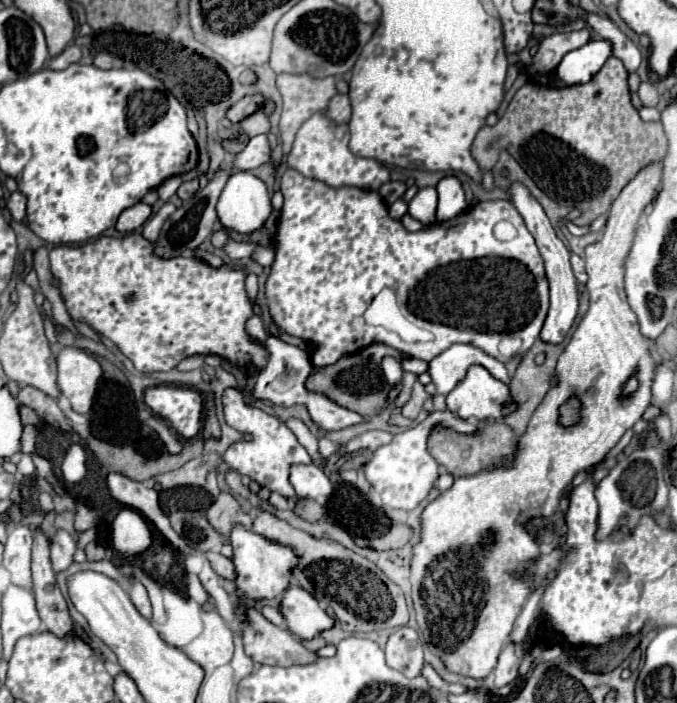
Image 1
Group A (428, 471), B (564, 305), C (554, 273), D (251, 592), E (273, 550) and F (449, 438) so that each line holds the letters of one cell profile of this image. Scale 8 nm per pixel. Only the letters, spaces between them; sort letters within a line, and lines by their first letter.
A
B C
D E
F

